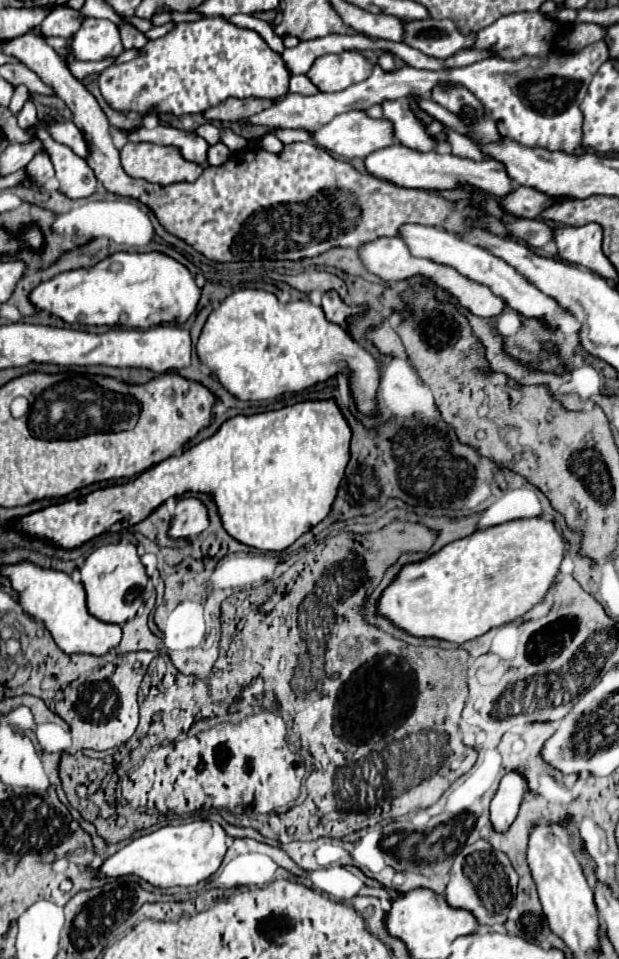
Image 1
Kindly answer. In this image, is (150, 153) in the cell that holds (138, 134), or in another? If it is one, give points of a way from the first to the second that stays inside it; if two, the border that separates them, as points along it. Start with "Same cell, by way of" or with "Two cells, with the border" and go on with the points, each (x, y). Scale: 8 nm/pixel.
Two cells, with the border (129, 141), (175, 146), (179, 148), (179, 151), (182, 152), (182, 156), (186, 160), (207, 164)

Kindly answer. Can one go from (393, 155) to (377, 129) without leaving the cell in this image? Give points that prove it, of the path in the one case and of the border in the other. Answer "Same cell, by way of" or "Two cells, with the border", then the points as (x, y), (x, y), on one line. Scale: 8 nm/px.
Two cells, with the border (364, 159), (366, 156), (369, 156), (372, 152), (377, 152), (382, 148), (387, 148), (388, 146), (395, 144), (397, 141)

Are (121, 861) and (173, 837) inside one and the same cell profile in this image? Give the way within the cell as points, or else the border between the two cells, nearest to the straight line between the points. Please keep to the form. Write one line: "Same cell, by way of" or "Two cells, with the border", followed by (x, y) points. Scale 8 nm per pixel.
Same cell, by way of (170, 842)

